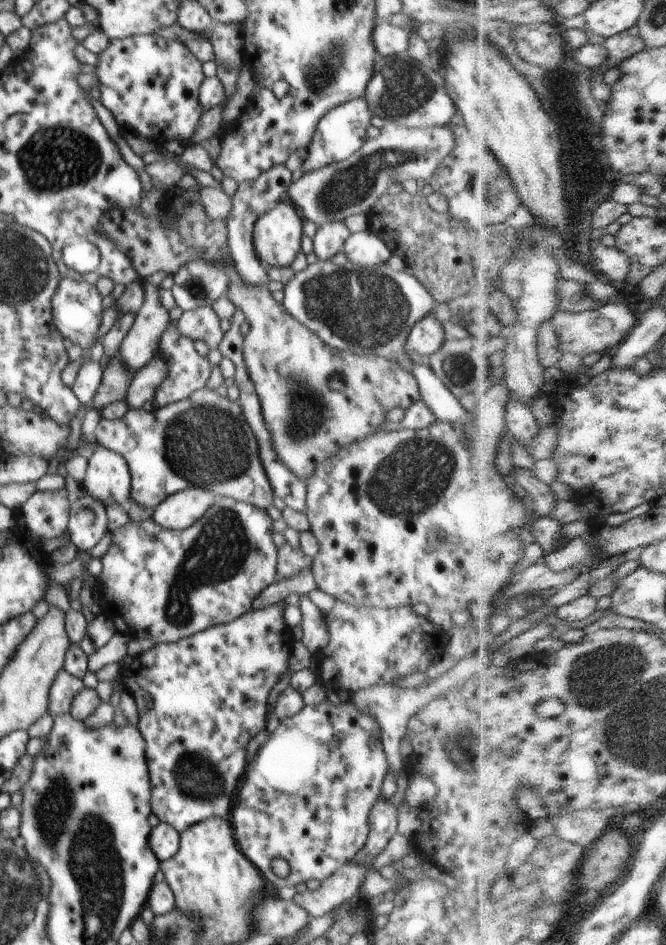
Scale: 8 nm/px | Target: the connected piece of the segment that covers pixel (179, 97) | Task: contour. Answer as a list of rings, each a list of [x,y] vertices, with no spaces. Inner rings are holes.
[[[155,34],[113,39],[105,52],[98,54],[94,73],[99,84],[97,98],[112,113],[120,130],[138,133],[138,136],[148,138],[159,147],[174,140],[184,147],[192,144],[192,136],[196,136],[196,126],[204,114],[198,91],[205,76],[202,73],[202,62],[185,44],[178,40],[164,40]]]

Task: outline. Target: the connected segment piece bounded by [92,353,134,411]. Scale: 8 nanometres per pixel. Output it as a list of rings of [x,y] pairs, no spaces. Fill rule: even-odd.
[[[117,353],[109,359],[102,375],[102,382],[100,382],[96,396],[92,401],[92,407],[98,411],[101,411],[108,404],[125,400],[128,388],[130,388],[134,378],[134,374],[128,372],[128,368],[124,368]]]

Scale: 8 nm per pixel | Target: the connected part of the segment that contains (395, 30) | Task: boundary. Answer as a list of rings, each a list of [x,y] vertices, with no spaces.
[[[389,22],[377,23],[372,30],[372,44],[380,58],[384,56],[404,56],[408,52],[409,33]]]

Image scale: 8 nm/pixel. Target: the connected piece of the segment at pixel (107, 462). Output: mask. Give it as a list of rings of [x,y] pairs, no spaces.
[[[98,445],[87,462],[86,476],[84,476],[84,480],[80,483],[82,492],[86,492],[92,498],[100,500],[105,506],[118,503],[127,507],[131,501],[129,498],[131,474],[128,468],[128,462],[124,460],[124,456]]]

